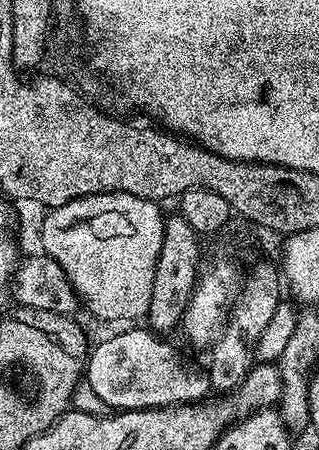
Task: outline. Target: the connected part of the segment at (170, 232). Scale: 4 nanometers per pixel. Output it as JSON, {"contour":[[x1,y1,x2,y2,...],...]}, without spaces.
{"contour":[[167,216,164,220,164,243,160,243,160,259,156,259,156,275,152,279,152,299,146,312,149,328,162,335,166,335,169,329,177,330,181,326,203,260,202,249,198,246,199,234,188,227,188,219,173,216]]}

